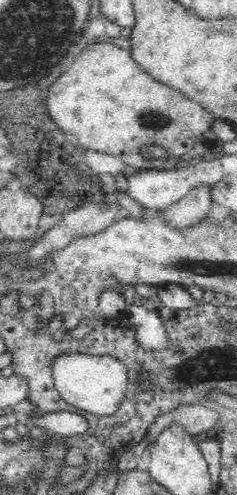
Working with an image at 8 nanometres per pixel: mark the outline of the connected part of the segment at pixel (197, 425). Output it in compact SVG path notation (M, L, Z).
M201 402L182 403L176 409L172 409L164 415L159 415L147 429L149 444L158 437L158 433L170 425L183 425L191 435L202 433L202 431L213 430L218 423L220 413L211 409L210 406L204 407Z

